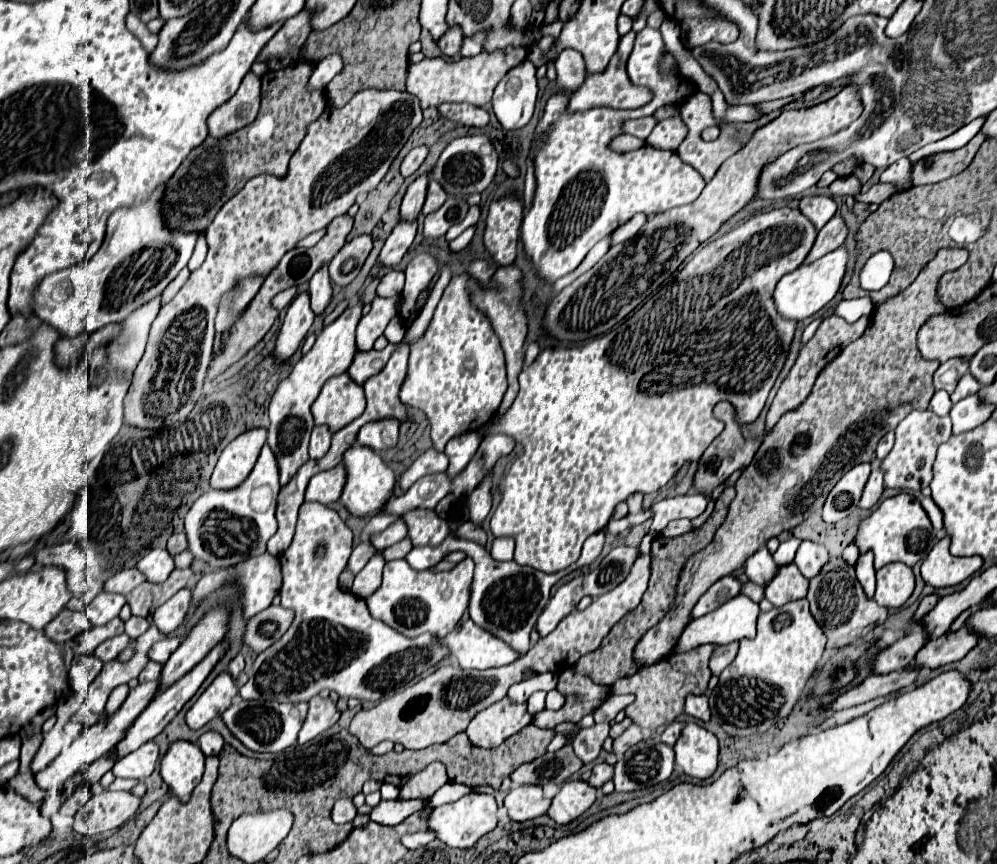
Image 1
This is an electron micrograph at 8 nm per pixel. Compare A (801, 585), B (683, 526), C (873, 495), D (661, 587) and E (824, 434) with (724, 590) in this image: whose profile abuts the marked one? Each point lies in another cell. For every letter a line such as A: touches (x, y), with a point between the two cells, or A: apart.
A: apart
B: apart
C: apart
D: apart
E: touches (706, 591)

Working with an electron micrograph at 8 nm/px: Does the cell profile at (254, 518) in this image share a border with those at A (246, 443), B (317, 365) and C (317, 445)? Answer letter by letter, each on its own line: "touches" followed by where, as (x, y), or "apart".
A: touches (246, 476)
B: touches (276, 463)
C: apart

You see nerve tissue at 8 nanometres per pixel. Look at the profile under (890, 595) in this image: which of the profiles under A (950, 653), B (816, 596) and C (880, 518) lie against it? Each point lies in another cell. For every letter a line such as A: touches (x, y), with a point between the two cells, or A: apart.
A: apart
B: touches (878, 603)
C: touches (894, 561)

